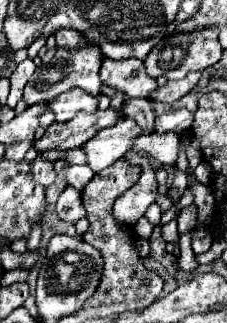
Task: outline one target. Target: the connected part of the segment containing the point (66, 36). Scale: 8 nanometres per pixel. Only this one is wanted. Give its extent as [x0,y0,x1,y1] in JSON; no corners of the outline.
[56,28,82,48]

